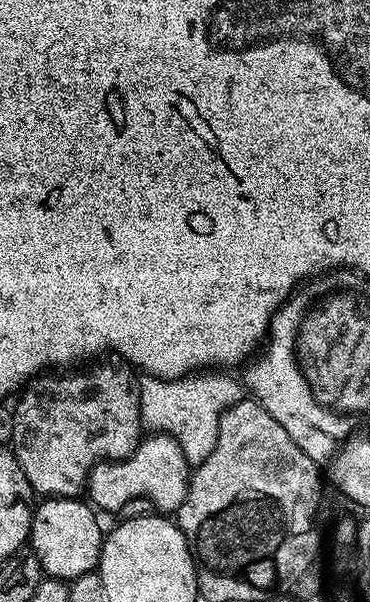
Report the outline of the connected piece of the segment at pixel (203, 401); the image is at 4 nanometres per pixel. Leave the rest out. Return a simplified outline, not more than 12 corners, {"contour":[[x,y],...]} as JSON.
{"contour":[[146,375],[143,428],[189,463],[216,449],[222,413],[244,397],[226,375]]}

